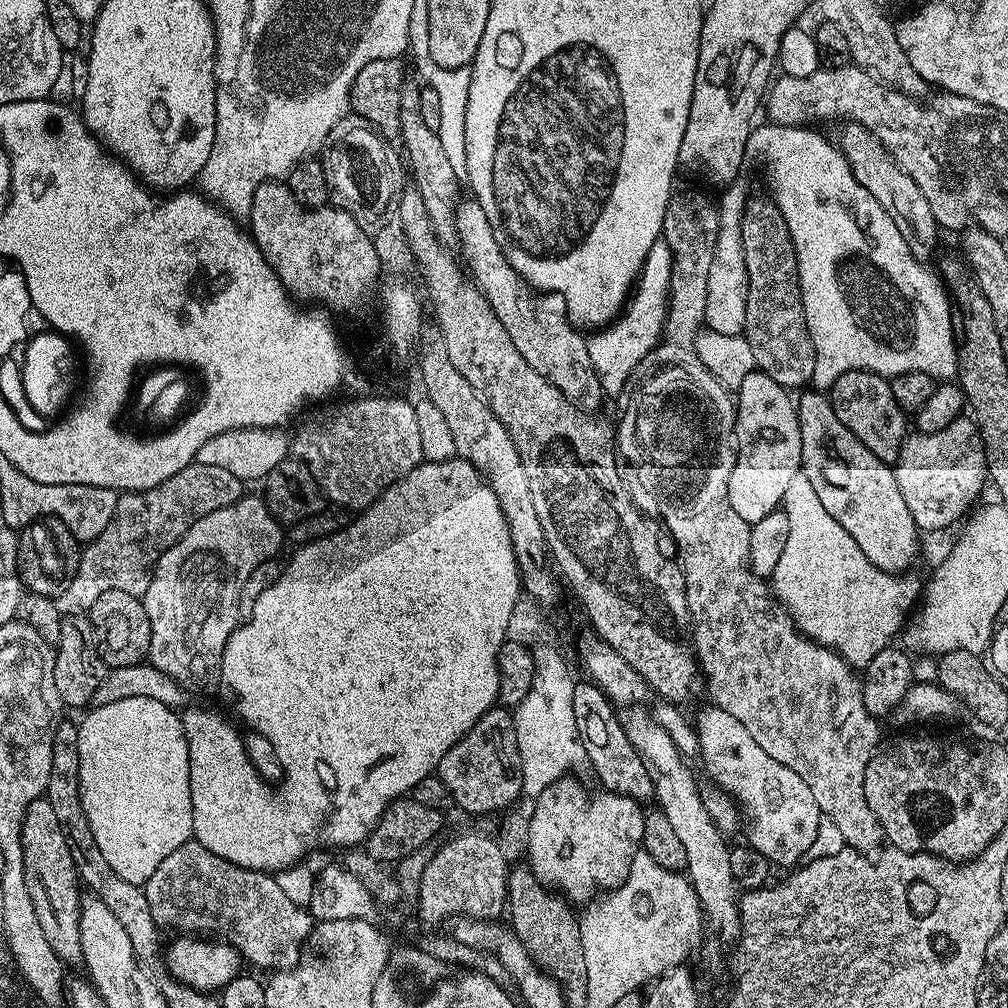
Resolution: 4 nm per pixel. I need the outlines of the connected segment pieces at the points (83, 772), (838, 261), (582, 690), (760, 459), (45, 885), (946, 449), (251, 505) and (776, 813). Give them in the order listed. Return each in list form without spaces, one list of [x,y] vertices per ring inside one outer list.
[[[141,696],[97,704],[88,714],[84,721],[79,721],[77,730],[82,810],[111,869],[126,882],[142,886],[168,855],[193,839],[190,750],[184,721],[177,709],[162,706],[162,702],[154,702],[154,698]]]
[[[771,122],[757,123],[748,133],[747,155],[761,156],[764,159],[764,168],[768,171],[768,184],[772,201],[778,206],[782,218],[786,218],[786,226],[790,230],[792,245],[796,251],[796,269],[800,279],[800,293],[806,310],[806,322],[810,330],[812,345],[816,351],[816,369],[812,375],[811,387],[816,390],[831,389],[832,383],[847,372],[873,372],[885,378],[901,376],[907,372],[921,372],[931,376],[937,382],[948,382],[954,376],[954,333],[952,331],[952,311],[948,305],[948,293],[938,279],[935,271],[927,272],[925,265],[917,260],[910,250],[908,238],[904,235],[901,225],[888,212],[878,206],[865,188],[854,178],[852,166],[848,159],[841,154],[831,139],[828,140],[820,132],[814,132],[810,126],[787,128],[781,124]]]
[[[593,682],[577,683],[574,690],[574,718],[576,735],[580,737],[580,745],[584,747],[587,763],[592,763],[592,768],[600,779],[599,787],[605,792],[617,792],[626,798],[651,801],[653,795],[650,774],[642,758],[634,750],[630,738],[626,738],[626,730],[620,723],[612,700],[599,685]]]
[[[759,370],[746,374],[738,395],[734,400],[736,461],[730,474],[730,506],[751,526],[783,505],[790,481],[801,475],[802,438],[793,397],[774,378]]]
[[[45,798],[30,802],[22,822],[22,854],[24,855],[24,873],[26,886],[30,886],[30,898],[34,898],[34,910],[38,914],[38,923],[42,925],[42,934],[46,934],[46,942],[54,950],[54,954],[65,965],[79,965],[83,961],[82,938],[80,937],[80,905],[82,903],[82,883],[77,876],[74,858],[71,857],[70,847],[66,844],[57,816],[53,807]]]
[[[957,418],[937,433],[909,435],[896,459],[894,471],[906,507],[914,514],[916,527],[925,533],[950,527],[979,498],[988,480],[984,443],[975,423],[968,418]]]
[[[245,494],[230,506],[214,510],[210,514],[206,514],[206,518],[194,522],[192,529],[177,544],[170,546],[164,551],[162,558],[156,564],[154,574],[150,578],[150,586],[144,591],[142,597],[144,609],[150,618],[150,650],[148,651],[148,660],[155,668],[162,670],[162,674],[170,674],[170,678],[174,678],[179,684],[185,685],[189,689],[212,688],[220,684],[222,654],[226,650],[226,642],[230,638],[232,631],[235,630],[242,620],[240,615],[242,586],[246,586],[246,578],[250,578],[250,570],[254,570],[254,566],[258,566],[263,560],[273,559],[277,555],[275,552],[280,548],[280,536],[282,540],[282,525],[268,509],[268,503],[259,495],[251,496],[251,494]]]
[[[707,707],[697,714],[694,727],[700,747],[698,760],[704,763],[712,779],[709,781],[739,804],[747,827],[748,824],[752,827],[752,833],[746,838],[749,845],[760,851],[777,869],[799,865],[818,835],[821,817],[818,802],[814,802],[814,794],[810,794],[810,786],[806,786],[790,766],[774,762],[774,758],[750,738],[746,726],[742,726],[738,718],[726,714],[721,708]]]

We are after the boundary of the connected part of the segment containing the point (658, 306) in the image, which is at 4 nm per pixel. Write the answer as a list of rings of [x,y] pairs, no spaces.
[[[661,238],[654,242],[654,246],[650,246],[650,254],[640,270],[626,307],[613,323],[593,331],[587,337],[590,362],[594,362],[594,370],[598,374],[598,382],[605,397],[619,397],[634,366],[638,366],[638,362],[642,362],[642,358],[650,354],[653,346],[660,343],[664,335],[664,320],[668,317],[671,273],[672,255],[668,243]]]

